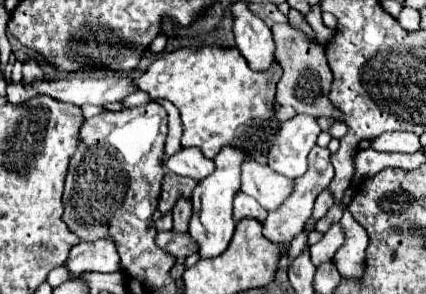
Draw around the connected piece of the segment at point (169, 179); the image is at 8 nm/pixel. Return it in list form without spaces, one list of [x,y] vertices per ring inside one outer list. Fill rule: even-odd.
[[[166,174],[162,182],[162,194],[158,198],[158,212],[162,216],[172,214],[174,202],[178,202],[178,198],[190,198],[196,184],[198,182],[192,178],[184,178],[178,174]]]

